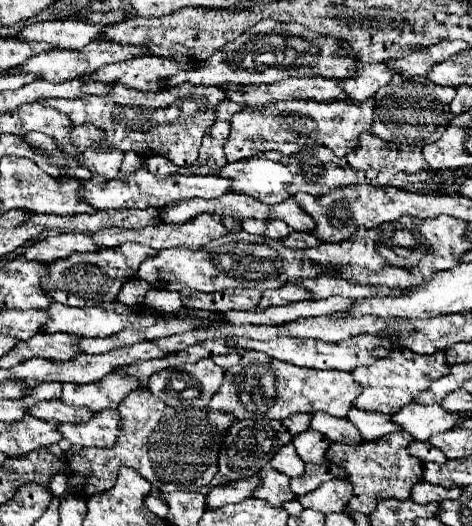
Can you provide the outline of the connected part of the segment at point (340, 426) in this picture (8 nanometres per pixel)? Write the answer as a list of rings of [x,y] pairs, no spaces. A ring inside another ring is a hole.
[[[321,413],[313,415],[311,419],[311,429],[323,433],[327,439],[333,443],[347,443],[347,445],[359,445],[365,439],[361,437],[359,429],[349,421],[349,419],[335,419],[333,415]]]

